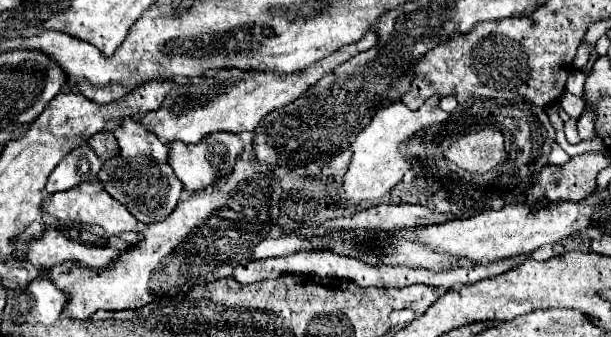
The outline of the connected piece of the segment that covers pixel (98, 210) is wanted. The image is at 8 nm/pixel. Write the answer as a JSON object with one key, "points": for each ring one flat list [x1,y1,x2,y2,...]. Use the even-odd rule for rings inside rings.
{"points":[[90,181,82,183,80,187,68,189,64,193,56,193,50,199,44,201,44,211,54,215,60,221,80,221,80,223,90,223,90,225,100,225,106,233,110,235,120,235,124,231,134,231,136,229,136,217,126,211,126,207,112,199,108,191,104,191,104,185,100,181]]}

